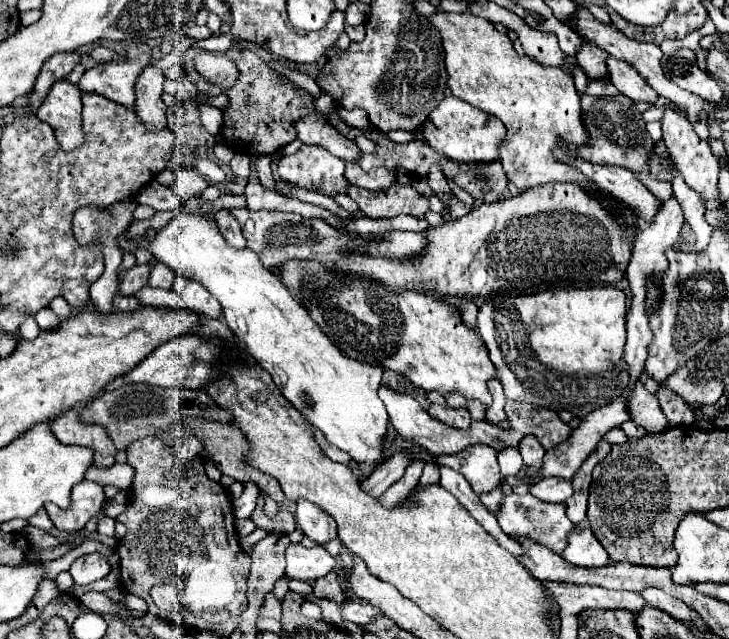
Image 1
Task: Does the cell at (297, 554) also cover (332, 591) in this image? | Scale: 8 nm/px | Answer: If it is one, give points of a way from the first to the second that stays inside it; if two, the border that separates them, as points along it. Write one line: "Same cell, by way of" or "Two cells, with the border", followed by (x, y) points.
Two cells, with the border (312, 584), (313, 581), (316, 581), (317, 579), (324, 577), (325, 575), (327, 575), (327, 573), (332, 573), (336, 571)

